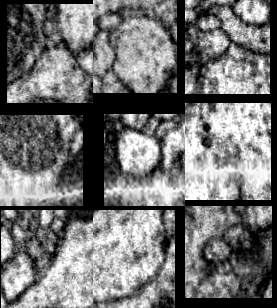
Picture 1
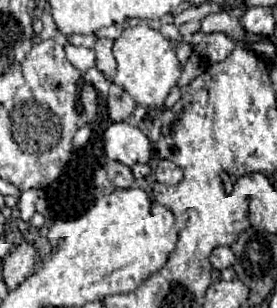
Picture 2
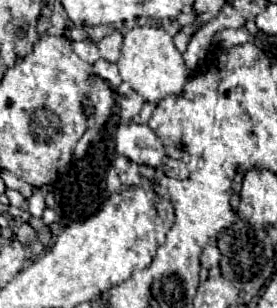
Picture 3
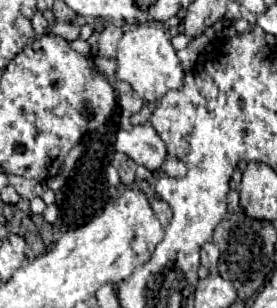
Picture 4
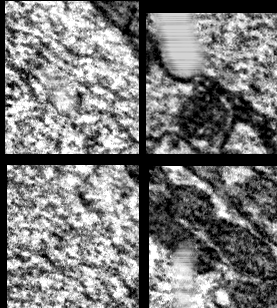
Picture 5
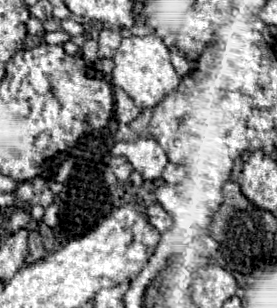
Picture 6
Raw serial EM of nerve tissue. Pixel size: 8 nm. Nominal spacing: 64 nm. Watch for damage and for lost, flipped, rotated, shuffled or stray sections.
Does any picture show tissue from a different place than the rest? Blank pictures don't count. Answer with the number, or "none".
5

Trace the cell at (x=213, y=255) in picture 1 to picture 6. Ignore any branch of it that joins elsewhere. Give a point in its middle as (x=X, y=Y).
(x=207, y=246)

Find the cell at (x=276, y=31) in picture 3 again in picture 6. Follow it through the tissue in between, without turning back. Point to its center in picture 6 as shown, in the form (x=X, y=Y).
(x=275, y=14)

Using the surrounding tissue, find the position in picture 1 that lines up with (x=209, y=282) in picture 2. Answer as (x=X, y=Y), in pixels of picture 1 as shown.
(x=201, y=272)

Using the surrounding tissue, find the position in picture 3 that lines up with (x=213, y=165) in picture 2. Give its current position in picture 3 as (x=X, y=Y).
(x=223, y=164)

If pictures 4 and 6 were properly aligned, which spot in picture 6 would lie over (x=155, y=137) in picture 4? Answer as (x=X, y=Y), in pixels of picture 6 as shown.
(x=154, y=144)

